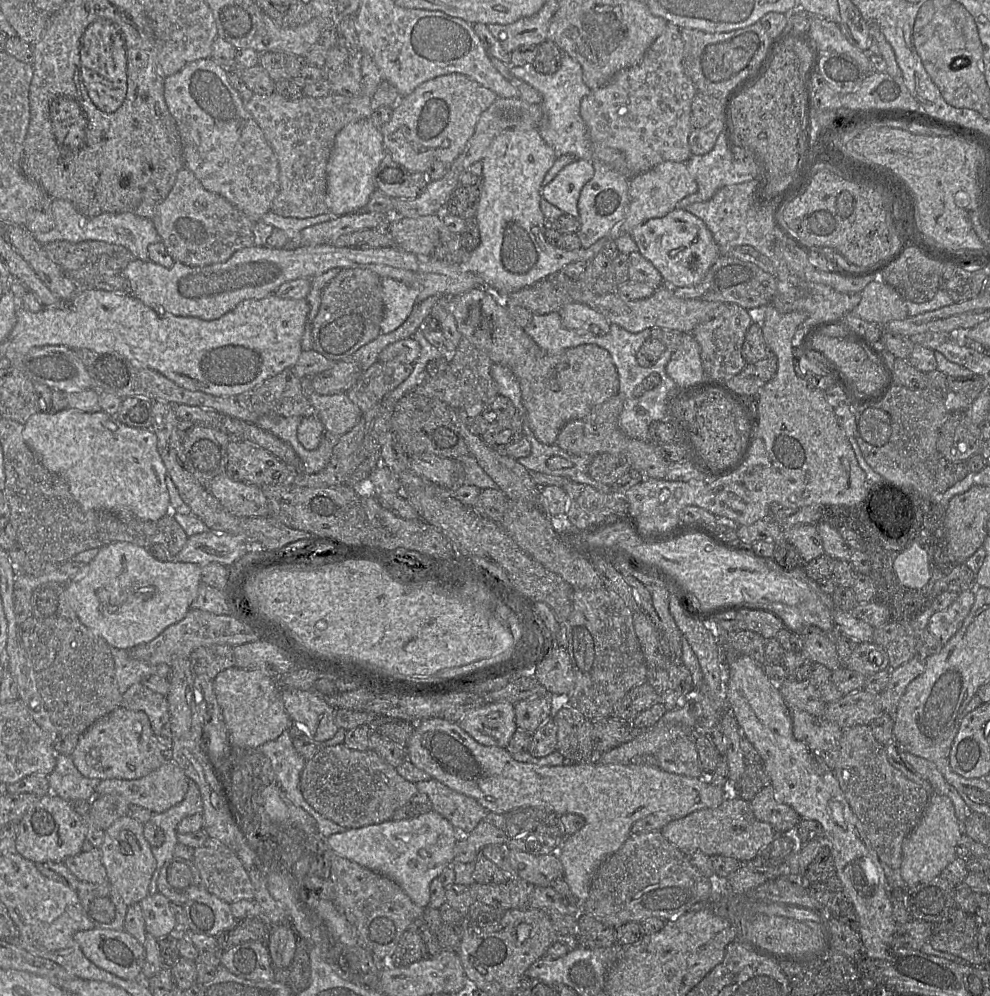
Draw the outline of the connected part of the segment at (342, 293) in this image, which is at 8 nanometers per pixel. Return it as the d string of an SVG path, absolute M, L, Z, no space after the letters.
M339 269L338 274L322 291L320 307L313 320L312 350L334 362L346 360L360 347L382 334L380 325L383 316L384 302L381 278L376 273L367 269Z

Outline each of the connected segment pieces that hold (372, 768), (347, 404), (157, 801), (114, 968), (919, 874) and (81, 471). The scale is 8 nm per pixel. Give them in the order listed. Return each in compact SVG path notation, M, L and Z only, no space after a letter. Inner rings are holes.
M344 743L322 747L306 761L300 776L300 790L305 800L317 812L346 829L360 828L390 820L394 812L409 803L418 792L415 783L400 776L396 768L385 762L375 750L353 750Z
M309 392L311 411L322 422L325 432L338 438L350 431L363 418L363 413L346 392L320 395Z
M168 759L158 769L138 779L105 779L96 787L95 796L117 794L123 796L130 805L139 805L153 813L162 813L179 804L185 797L189 787L189 778L172 760Z
M93 928L76 932L74 939L99 968L124 980L141 979L145 949L125 930Z
M945 795L930 797L925 813L902 844L901 875L908 887L928 882L938 876L956 857L956 846L963 834L951 799Z
M66 408L61 411L36 412L23 425L22 437L45 469L61 477L83 510L104 510L117 516L135 516L156 521L171 512L165 484L167 471L151 429L126 426L103 411L85 413Z

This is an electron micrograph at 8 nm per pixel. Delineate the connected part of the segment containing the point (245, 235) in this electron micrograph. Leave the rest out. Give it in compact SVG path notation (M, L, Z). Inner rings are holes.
M183 168L177 174L175 183L167 198L155 208L152 222L160 241L175 262L188 266L207 266L227 261L236 251L254 245L253 222L225 198L206 190L195 175Z

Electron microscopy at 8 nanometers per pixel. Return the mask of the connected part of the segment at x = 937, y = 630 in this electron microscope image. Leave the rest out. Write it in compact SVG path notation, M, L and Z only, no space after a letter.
M973 590L959 593L957 599L947 609L936 611L930 617L928 631L945 645L962 626L974 601Z

